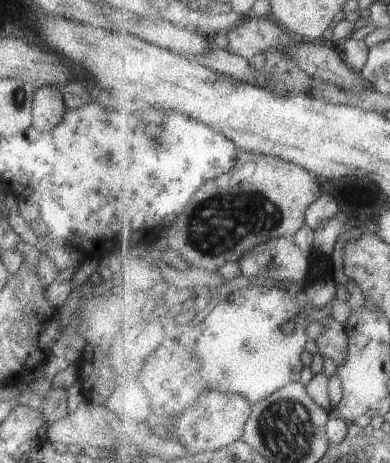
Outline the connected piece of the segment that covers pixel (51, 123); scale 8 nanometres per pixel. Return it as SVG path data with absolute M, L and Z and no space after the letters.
M48 86L36 89L32 102L32 127L38 132L49 132L58 126L65 110L59 87Z

